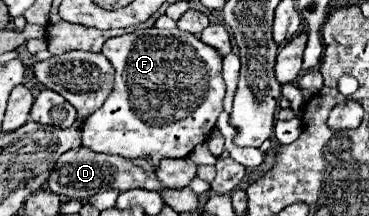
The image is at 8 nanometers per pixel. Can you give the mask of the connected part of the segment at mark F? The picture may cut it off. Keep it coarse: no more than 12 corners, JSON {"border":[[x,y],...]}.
{"border":[[153,26],[109,38],[115,68],[83,146],[185,158],[223,112],[221,56]]}

